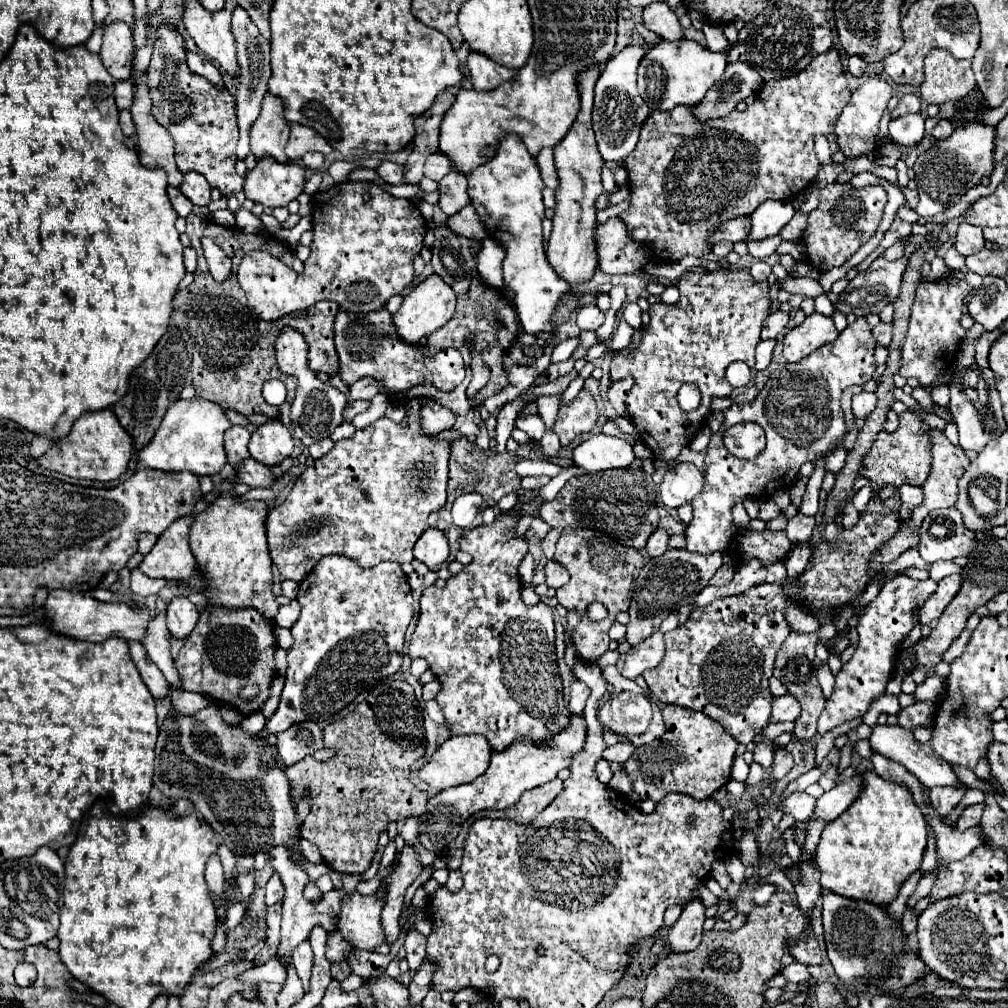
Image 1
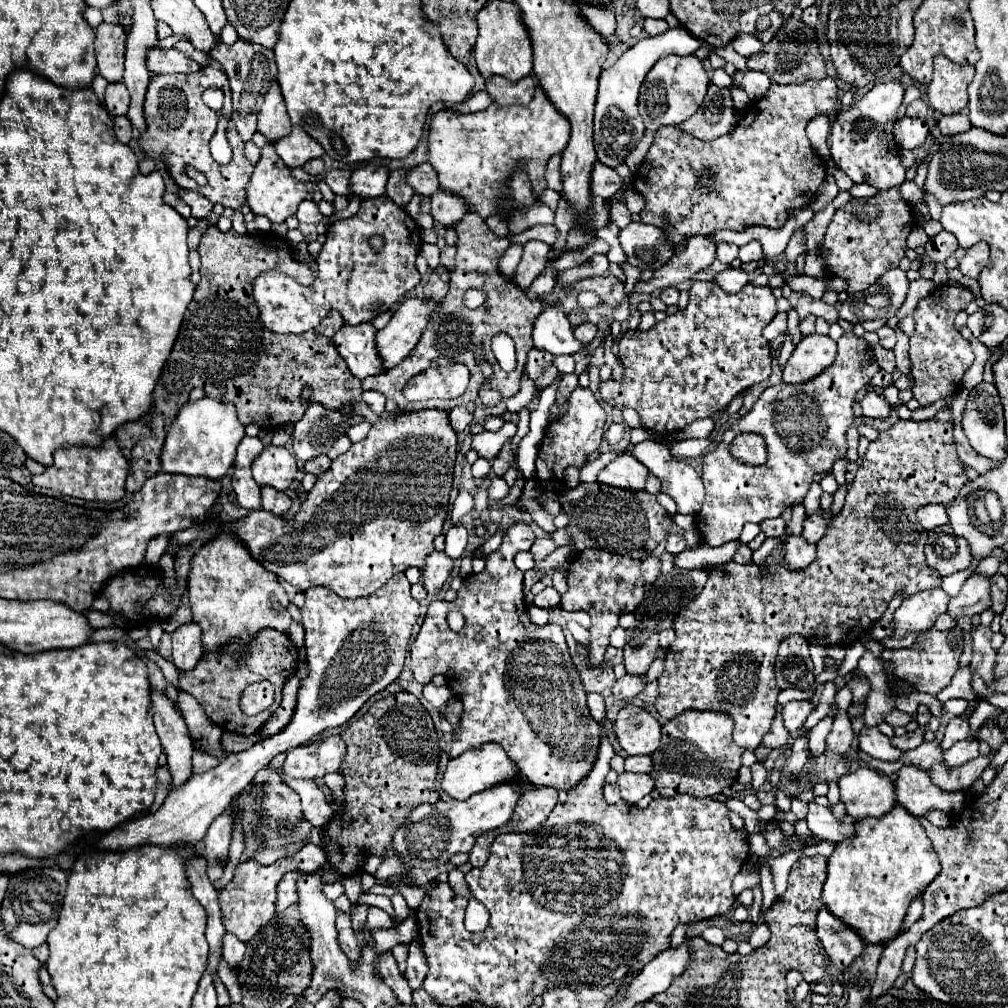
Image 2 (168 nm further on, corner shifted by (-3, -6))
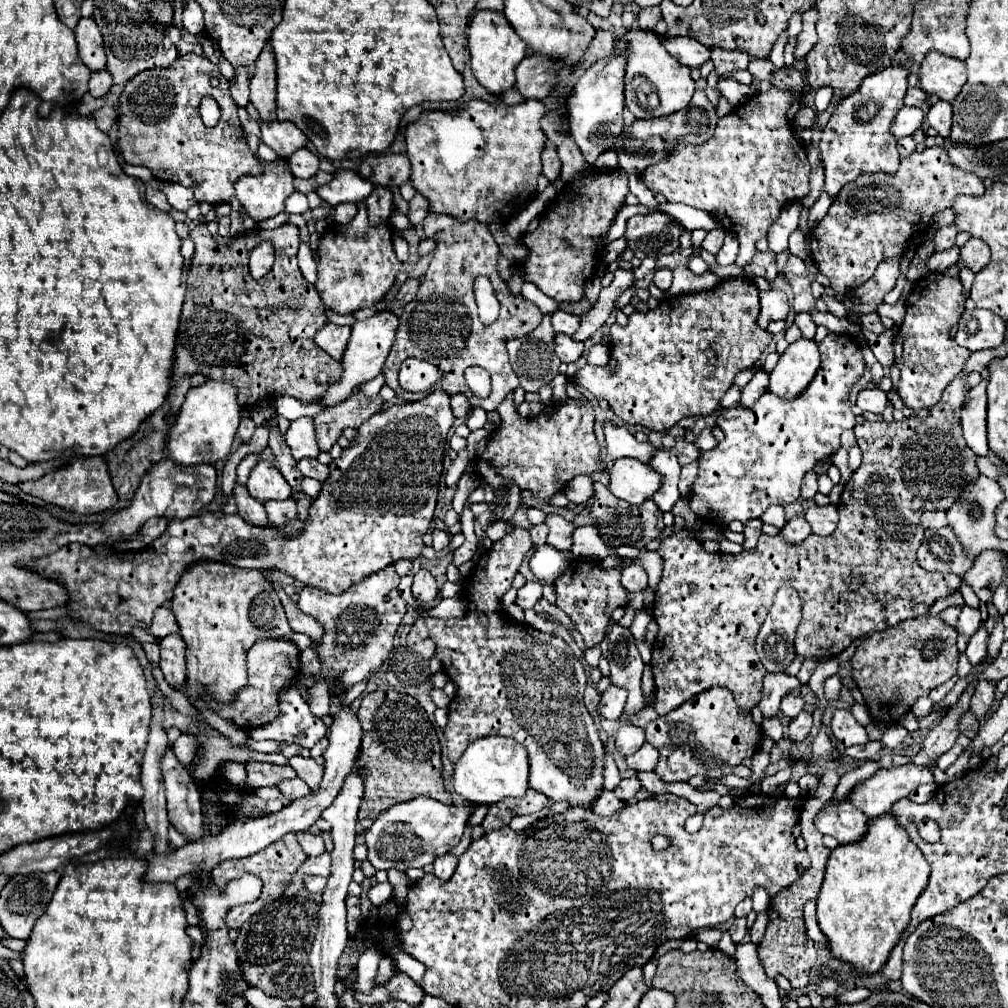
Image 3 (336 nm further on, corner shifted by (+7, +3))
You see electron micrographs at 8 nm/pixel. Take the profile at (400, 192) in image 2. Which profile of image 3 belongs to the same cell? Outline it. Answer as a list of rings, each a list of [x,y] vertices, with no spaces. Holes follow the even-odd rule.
[[[374,186],[372,194],[366,198],[366,204],[368,204],[370,226],[378,226],[378,224],[386,222],[392,214],[392,190]]]

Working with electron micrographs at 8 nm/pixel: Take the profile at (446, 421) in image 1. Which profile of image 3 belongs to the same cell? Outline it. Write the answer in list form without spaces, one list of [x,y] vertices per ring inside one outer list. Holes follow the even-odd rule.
[[[454,394],[454,396],[450,396],[450,400],[452,400],[454,418],[464,418],[470,412],[470,404],[468,404],[464,394]]]

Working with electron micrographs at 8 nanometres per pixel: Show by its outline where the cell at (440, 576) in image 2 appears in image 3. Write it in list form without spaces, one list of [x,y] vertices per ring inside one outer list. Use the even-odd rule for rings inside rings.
[[[422,568],[420,572],[414,574],[412,594],[414,594],[414,598],[420,598],[420,600],[426,602],[426,604],[430,604],[430,602],[436,598],[436,594],[438,594],[438,586],[436,586],[434,576],[432,576],[426,568]]]

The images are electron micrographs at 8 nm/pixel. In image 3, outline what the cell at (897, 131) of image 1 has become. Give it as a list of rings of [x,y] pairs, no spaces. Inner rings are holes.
[[[902,106],[892,122],[892,134],[896,136],[896,140],[912,136],[924,122],[924,112],[920,108],[910,108],[910,106]]]

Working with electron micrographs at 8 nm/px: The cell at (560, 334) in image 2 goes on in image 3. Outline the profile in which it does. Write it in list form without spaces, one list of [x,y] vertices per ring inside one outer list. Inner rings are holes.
[[[554,334],[554,352],[562,362],[576,362],[584,350],[584,342],[574,340],[572,336]]]

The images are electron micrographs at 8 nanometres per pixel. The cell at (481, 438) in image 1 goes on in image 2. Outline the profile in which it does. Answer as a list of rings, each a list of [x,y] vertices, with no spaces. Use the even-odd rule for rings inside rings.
[[[478,459],[472,465],[472,475],[476,479],[476,487],[482,487],[482,481],[488,477],[488,473],[490,473],[490,463],[486,459]]]

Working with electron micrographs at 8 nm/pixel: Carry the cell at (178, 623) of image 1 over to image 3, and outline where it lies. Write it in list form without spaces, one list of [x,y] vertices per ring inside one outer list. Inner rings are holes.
[[[168,634],[160,640],[160,668],[164,672],[164,678],[178,688],[186,680],[186,656],[184,656],[184,640],[180,634]]]

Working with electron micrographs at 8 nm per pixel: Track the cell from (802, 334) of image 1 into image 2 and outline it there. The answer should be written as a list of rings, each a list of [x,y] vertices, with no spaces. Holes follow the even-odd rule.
[[[808,335],[794,349],[784,369],[784,383],[806,383],[818,377],[836,359],[836,343],[828,335]]]

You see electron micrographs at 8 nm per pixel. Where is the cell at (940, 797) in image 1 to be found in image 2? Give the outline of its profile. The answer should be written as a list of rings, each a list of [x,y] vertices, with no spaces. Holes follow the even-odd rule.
[[[990,751],[988,755],[978,755],[976,759],[968,761],[966,765],[956,767],[956,769],[946,769],[942,763],[934,763],[930,767],[932,783],[944,791],[964,791],[982,775],[982,771],[990,765],[994,755],[996,755],[996,751]]]

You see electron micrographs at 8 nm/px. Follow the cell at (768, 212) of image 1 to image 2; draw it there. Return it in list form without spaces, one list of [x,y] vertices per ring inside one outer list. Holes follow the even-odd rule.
[[[752,241],[744,247],[740,247],[740,253],[738,253],[738,259],[742,263],[750,263],[750,261],[758,261],[762,257],[762,247],[758,241]]]

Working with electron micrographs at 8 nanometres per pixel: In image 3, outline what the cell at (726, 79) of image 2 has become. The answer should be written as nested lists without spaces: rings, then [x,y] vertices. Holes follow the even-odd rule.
[[[720,78],[718,80],[718,88],[722,90],[724,98],[728,98],[732,102],[732,106],[738,106],[740,102],[744,102],[746,98],[752,96],[752,90],[746,84],[740,84],[736,80],[728,80],[728,78]]]

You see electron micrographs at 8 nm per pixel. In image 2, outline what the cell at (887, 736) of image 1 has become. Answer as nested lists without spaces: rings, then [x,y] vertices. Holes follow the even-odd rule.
[[[862,727],[858,735],[858,747],[860,751],[868,753],[870,757],[882,759],[882,761],[896,761],[902,751],[890,745],[890,739],[878,731],[878,727]]]

